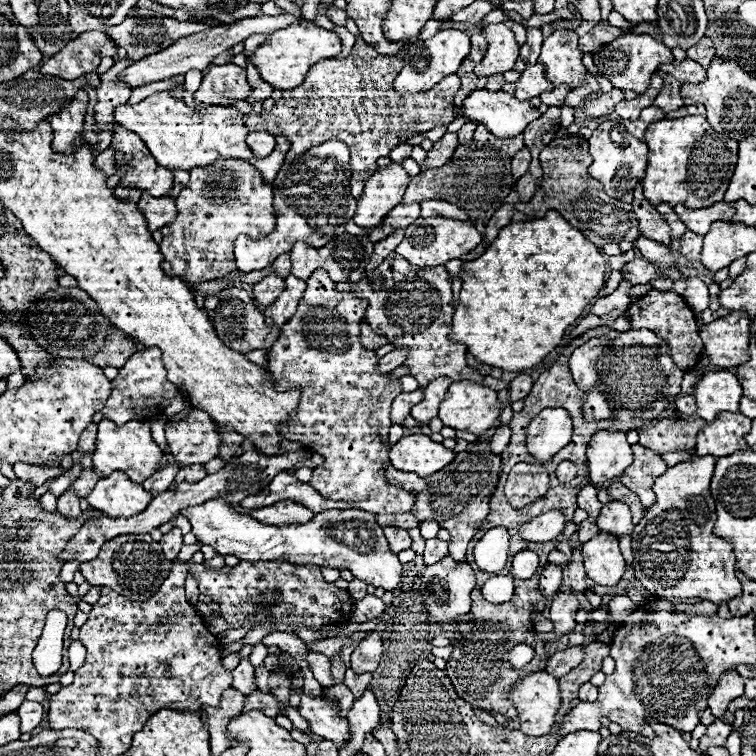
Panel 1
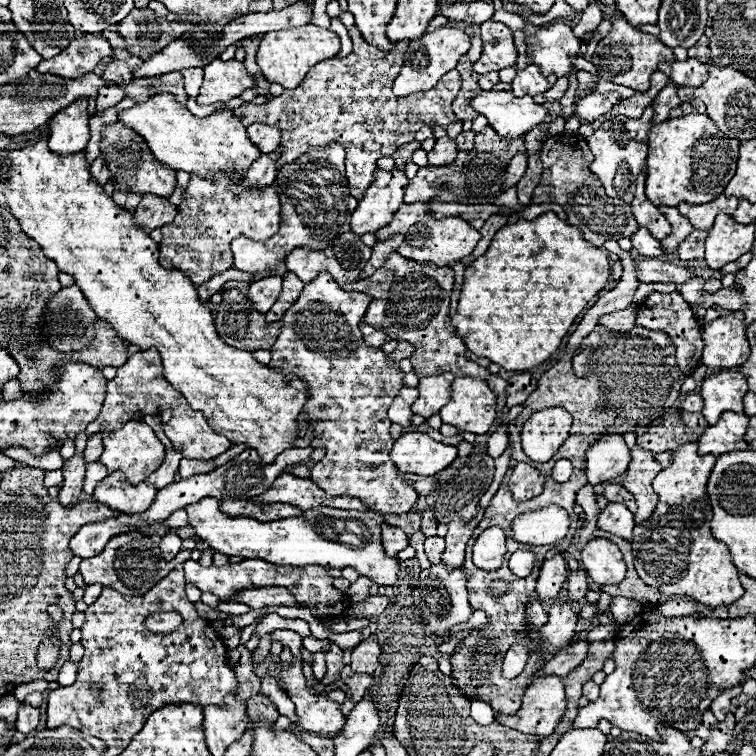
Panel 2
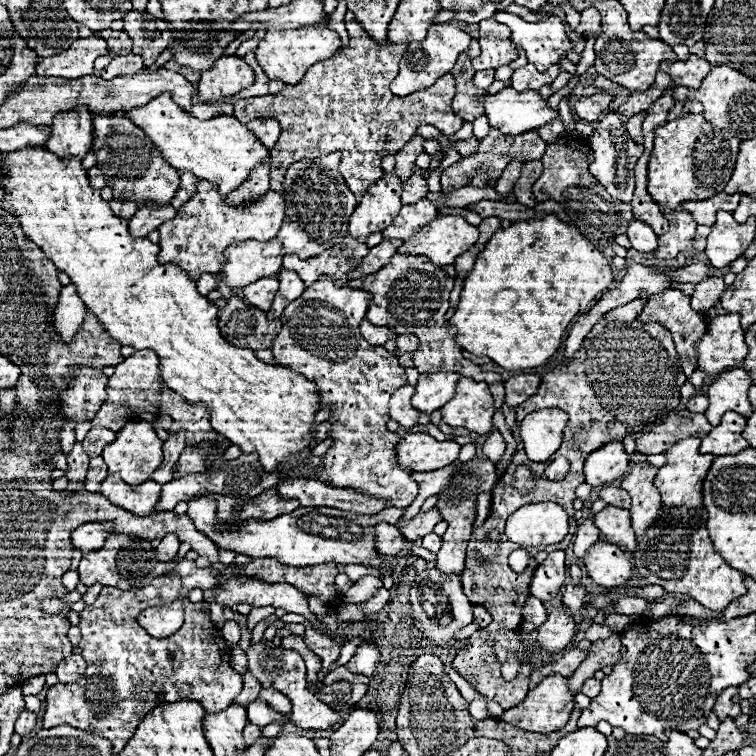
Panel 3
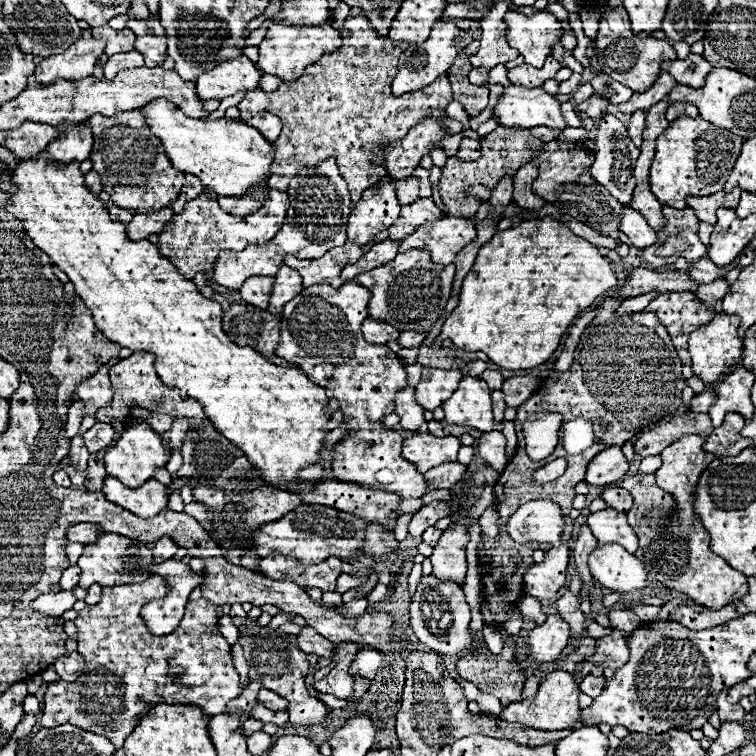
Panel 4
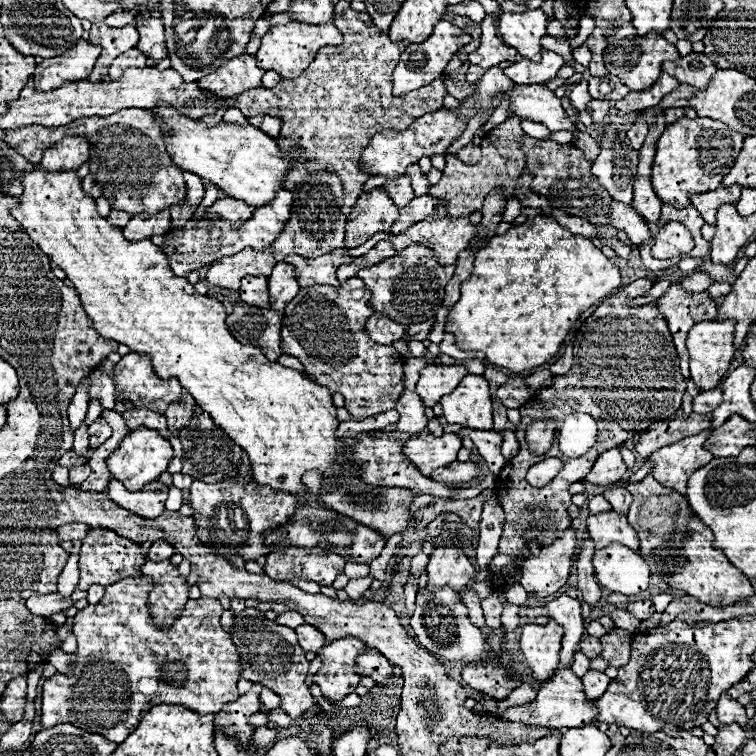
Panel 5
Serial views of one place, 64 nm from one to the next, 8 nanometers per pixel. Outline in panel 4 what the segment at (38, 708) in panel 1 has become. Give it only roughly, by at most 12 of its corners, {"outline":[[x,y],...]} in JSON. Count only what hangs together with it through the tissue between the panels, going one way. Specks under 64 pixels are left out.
{"outline":[[24,714],[12,738],[20,742],[32,732],[36,718]]}

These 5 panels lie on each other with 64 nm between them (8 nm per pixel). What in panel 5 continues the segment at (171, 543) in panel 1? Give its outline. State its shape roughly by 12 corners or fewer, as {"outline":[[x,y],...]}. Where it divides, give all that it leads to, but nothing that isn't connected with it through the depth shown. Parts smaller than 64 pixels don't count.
{"outline":[[166,540],[152,544],[148,558],[152,562],[168,560],[176,554]]}

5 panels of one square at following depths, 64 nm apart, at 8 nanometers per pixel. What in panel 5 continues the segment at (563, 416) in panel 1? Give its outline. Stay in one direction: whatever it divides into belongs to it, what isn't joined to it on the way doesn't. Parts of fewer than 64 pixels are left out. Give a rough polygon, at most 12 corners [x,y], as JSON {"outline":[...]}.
{"outline":[[534,420],[526,426],[528,450],[542,456],[554,442],[556,422]]}

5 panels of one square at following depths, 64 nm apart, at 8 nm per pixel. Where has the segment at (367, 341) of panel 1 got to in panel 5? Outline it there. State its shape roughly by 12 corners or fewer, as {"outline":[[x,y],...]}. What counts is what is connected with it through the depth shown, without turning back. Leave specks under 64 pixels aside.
{"outline":[[372,316],[366,332],[374,342],[392,344],[404,338],[406,326]]}

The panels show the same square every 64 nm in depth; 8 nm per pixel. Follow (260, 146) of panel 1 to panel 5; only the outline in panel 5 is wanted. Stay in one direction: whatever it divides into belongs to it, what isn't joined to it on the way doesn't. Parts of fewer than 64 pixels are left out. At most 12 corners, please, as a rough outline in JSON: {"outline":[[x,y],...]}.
{"outline":[[258,114],[248,124],[278,138],[282,120]]}

